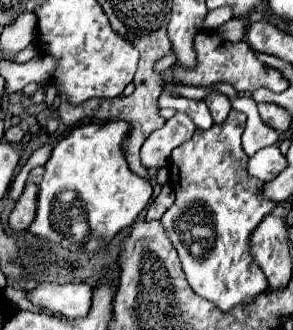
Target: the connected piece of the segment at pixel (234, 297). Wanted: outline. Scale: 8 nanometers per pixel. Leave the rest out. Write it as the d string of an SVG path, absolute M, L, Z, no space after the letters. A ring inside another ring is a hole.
M231 111L227 121L221 125L213 125L211 129L203 131L197 129L193 139L183 143L171 153L171 185L175 189L175 203L167 209L167 213L161 217L163 227L167 229L167 235L171 243L175 245L183 271L187 275L189 285L193 291L211 301L221 311L229 311L231 307L239 303L251 303L255 295L263 293L267 289L267 279L259 265L253 261L249 253L249 237L253 229L263 221L265 215L273 211L277 205L275 201L269 201L263 197L263 181L257 181L255 177L247 175L247 155L241 147L241 135L245 129L245 115L239 111ZM199 243L203 249L201 257L195 257L191 253L191 245Z

